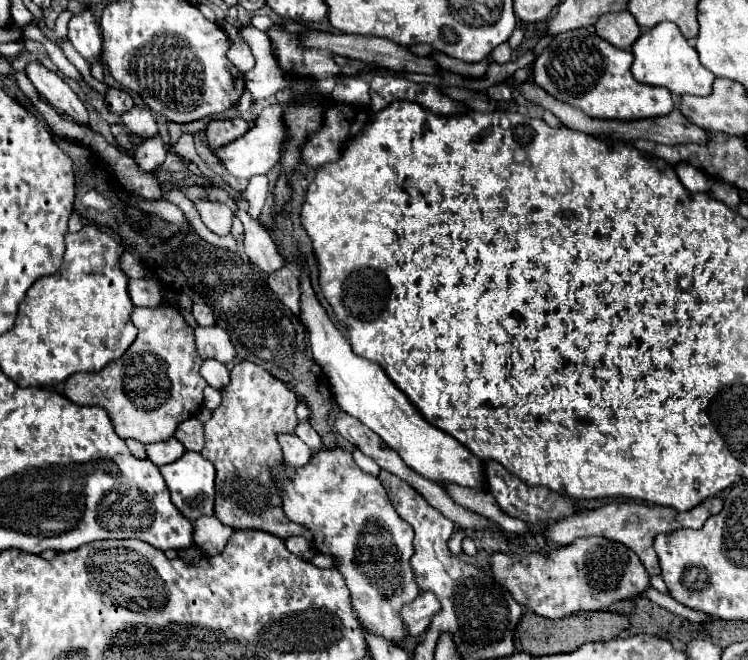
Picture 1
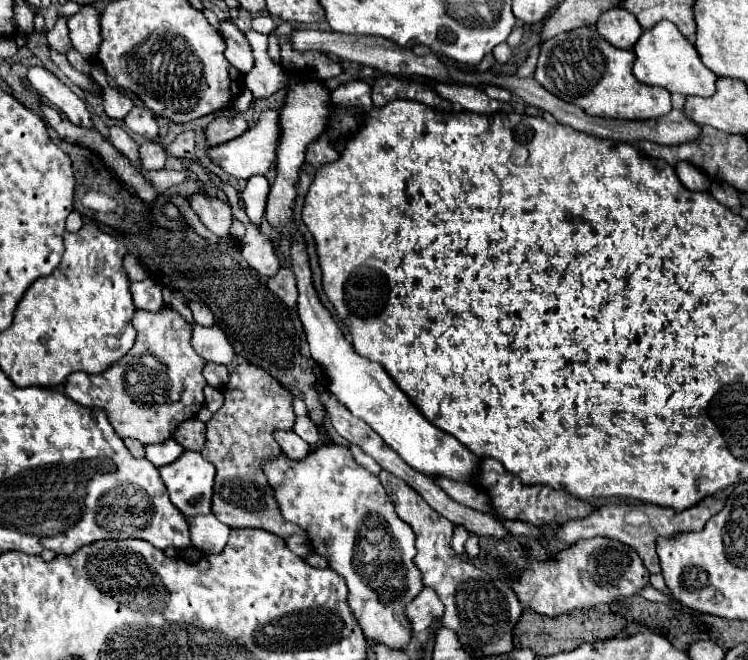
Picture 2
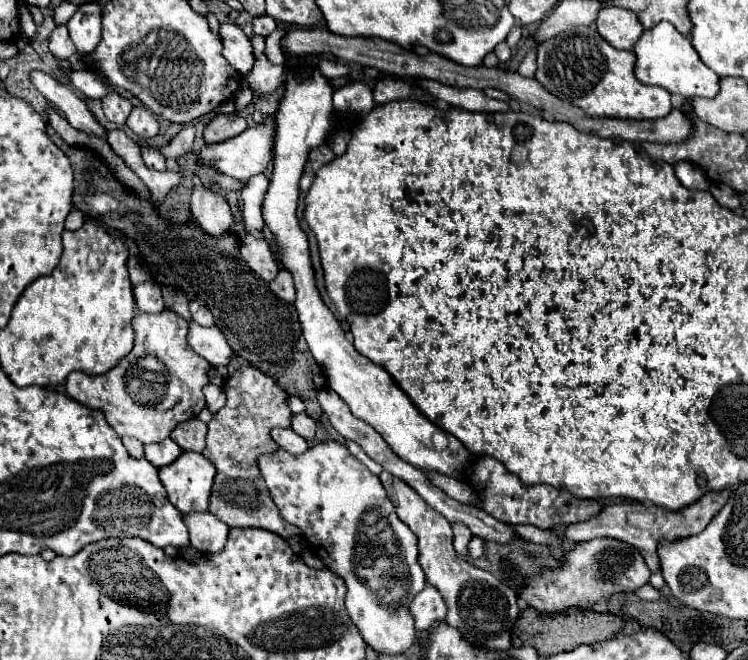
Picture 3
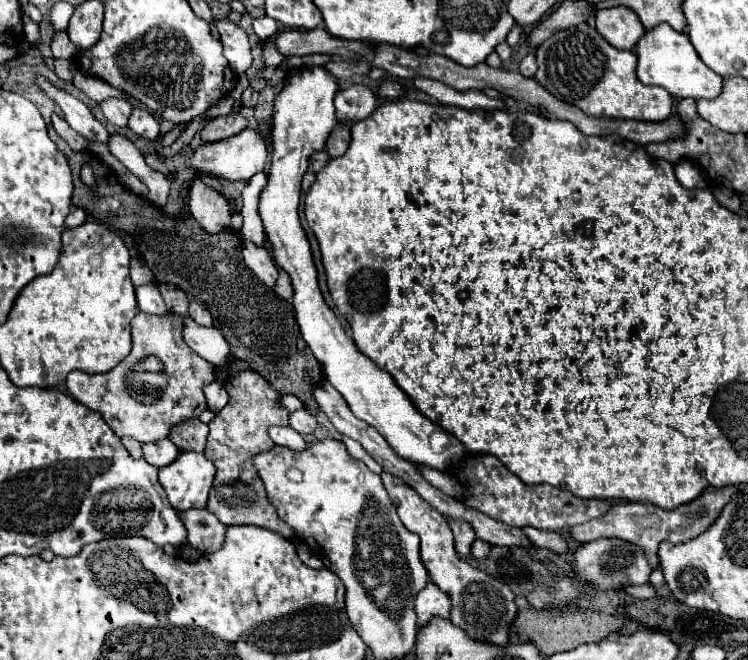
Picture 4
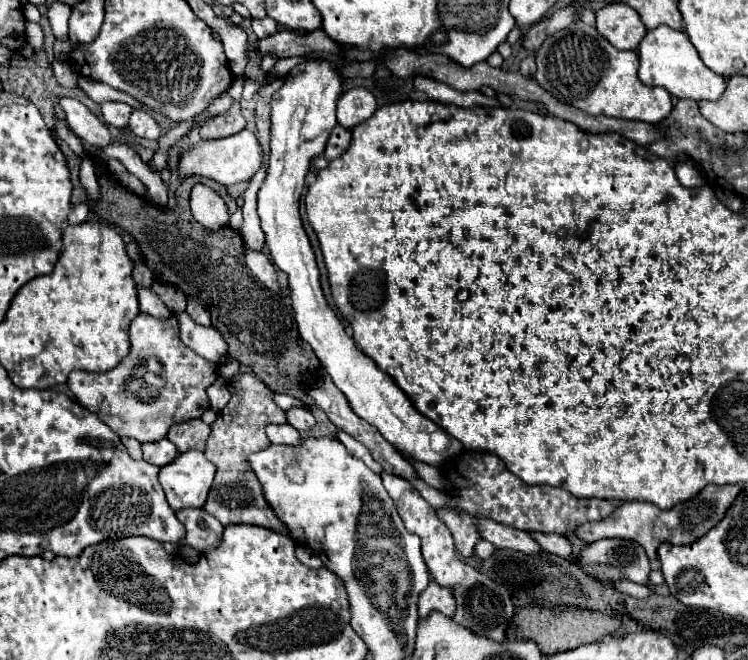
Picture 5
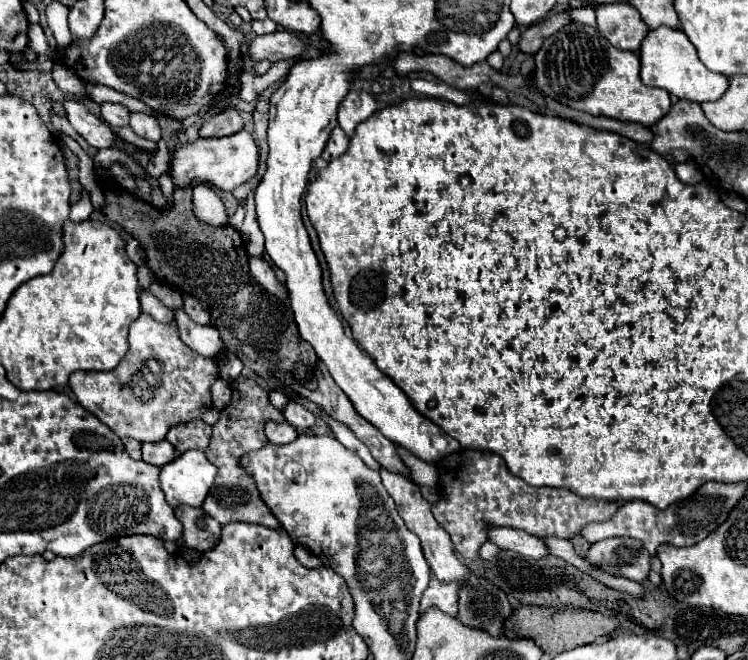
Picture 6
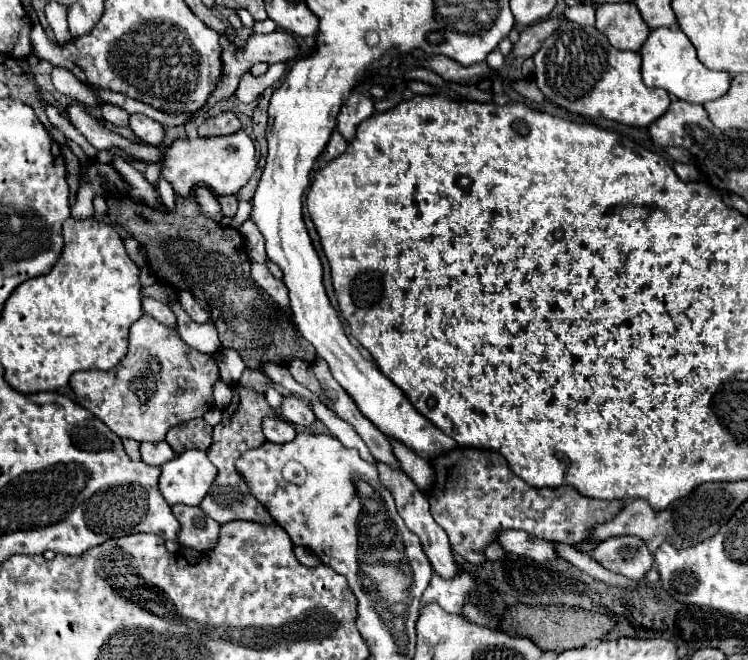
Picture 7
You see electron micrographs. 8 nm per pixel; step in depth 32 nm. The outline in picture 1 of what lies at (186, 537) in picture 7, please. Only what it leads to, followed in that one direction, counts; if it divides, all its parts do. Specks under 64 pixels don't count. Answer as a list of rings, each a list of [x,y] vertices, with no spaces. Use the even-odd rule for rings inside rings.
[[[200,516],[192,522],[194,526],[194,544],[208,556],[214,556],[224,550],[230,534],[234,532],[230,526],[222,524],[216,516]]]

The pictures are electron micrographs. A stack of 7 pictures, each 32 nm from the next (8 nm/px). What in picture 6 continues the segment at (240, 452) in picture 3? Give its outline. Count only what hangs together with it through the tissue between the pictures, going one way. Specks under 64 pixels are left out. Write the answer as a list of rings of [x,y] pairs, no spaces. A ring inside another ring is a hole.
[[[236,380],[230,388],[232,388],[232,400],[220,412],[220,420],[212,426],[212,440],[210,446],[206,448],[206,456],[218,468],[218,474],[206,500],[202,502],[202,510],[214,520],[218,520],[220,524],[250,522],[250,524],[262,524],[268,528],[282,530],[282,526],[278,524],[278,520],[274,520],[274,516],[270,516],[270,510],[262,504],[262,500],[258,500],[258,492],[254,492],[254,484],[250,484],[250,476],[246,476],[242,468],[238,468],[238,460],[246,452],[258,450],[268,444],[264,436],[266,420],[284,422],[284,416],[268,402],[268,392],[260,388],[254,380]]]

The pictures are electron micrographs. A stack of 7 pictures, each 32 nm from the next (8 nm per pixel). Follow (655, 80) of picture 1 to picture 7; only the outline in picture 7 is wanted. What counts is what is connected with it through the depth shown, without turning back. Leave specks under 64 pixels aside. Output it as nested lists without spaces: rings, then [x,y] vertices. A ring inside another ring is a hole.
[[[656,28],[650,32],[648,40],[644,42],[642,50],[642,78],[648,86],[664,88],[666,92],[674,94],[680,100],[692,104],[706,104],[724,96],[730,88],[732,76],[728,72],[714,72],[708,70],[698,58],[696,48],[688,40],[688,36],[680,28]]]

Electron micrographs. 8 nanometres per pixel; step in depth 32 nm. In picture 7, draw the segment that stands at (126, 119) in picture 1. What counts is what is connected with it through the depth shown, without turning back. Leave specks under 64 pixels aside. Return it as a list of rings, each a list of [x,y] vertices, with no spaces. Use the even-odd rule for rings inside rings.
[[[130,116],[130,128],[134,132],[136,138],[152,144],[152,146],[158,146],[164,142],[164,126],[158,124],[156,120],[150,120],[148,116]]]

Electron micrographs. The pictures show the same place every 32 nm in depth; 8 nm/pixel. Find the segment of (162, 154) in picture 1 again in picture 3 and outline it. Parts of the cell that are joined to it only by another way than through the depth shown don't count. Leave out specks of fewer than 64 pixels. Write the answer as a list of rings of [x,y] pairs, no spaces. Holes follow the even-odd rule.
[[[143,146],[140,150],[144,163],[148,168],[158,171],[166,170],[166,158],[161,154],[159,148]]]

